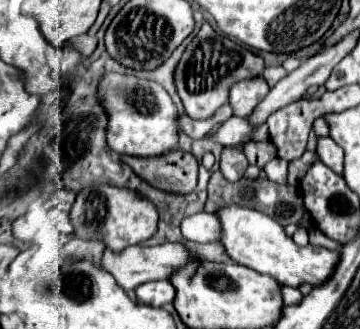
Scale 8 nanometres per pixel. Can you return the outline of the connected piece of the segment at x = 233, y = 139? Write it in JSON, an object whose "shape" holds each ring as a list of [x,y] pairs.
{"shape":[[[232,116],[214,134],[210,134],[210,138],[222,146],[238,146],[244,142],[269,140],[269,131],[266,124],[252,126],[248,118]]]}

